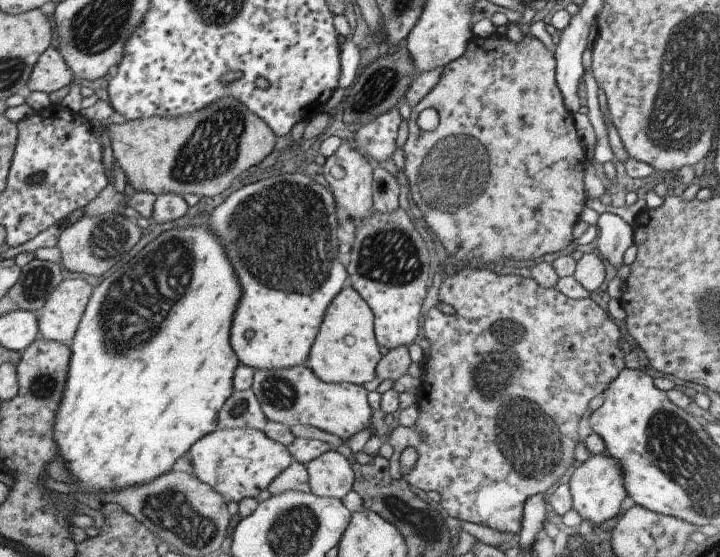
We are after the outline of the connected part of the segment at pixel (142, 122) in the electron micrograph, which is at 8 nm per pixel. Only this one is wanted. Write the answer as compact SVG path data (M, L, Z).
M224 96L199 112L179 118L150 116L103 126L113 158L131 188L160 194L221 194L243 170L259 164L275 144L275 135L239 100Z

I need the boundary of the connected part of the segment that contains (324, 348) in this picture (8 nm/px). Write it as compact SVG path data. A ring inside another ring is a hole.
M341 288L323 312L323 320L304 364L321 382L361 385L375 378L375 366L381 357L374 337L371 309L353 288Z

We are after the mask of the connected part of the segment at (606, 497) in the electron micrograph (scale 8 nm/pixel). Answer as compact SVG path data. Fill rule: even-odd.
M604 452L597 456L590 456L585 462L576 464L568 486L573 510L579 514L581 520L590 522L591 526L599 525L611 518L617 518L621 514L621 502L627 496L623 486L621 466L615 458L605 456Z

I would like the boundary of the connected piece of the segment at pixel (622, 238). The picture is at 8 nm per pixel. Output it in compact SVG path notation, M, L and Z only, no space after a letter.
M610 212L599 214L595 225L597 250L617 270L622 266L623 252L633 242L632 227Z

